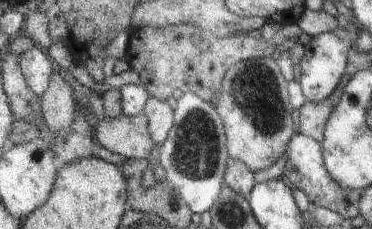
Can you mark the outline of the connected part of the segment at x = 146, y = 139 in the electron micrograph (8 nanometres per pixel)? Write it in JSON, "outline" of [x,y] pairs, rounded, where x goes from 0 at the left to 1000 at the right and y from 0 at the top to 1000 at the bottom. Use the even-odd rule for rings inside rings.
{"outline":[[[325,498],[315,520],[282,507],[250,568],[269,638],[339,694],[398,699],[414,651],[401,533],[384,498]]]}

